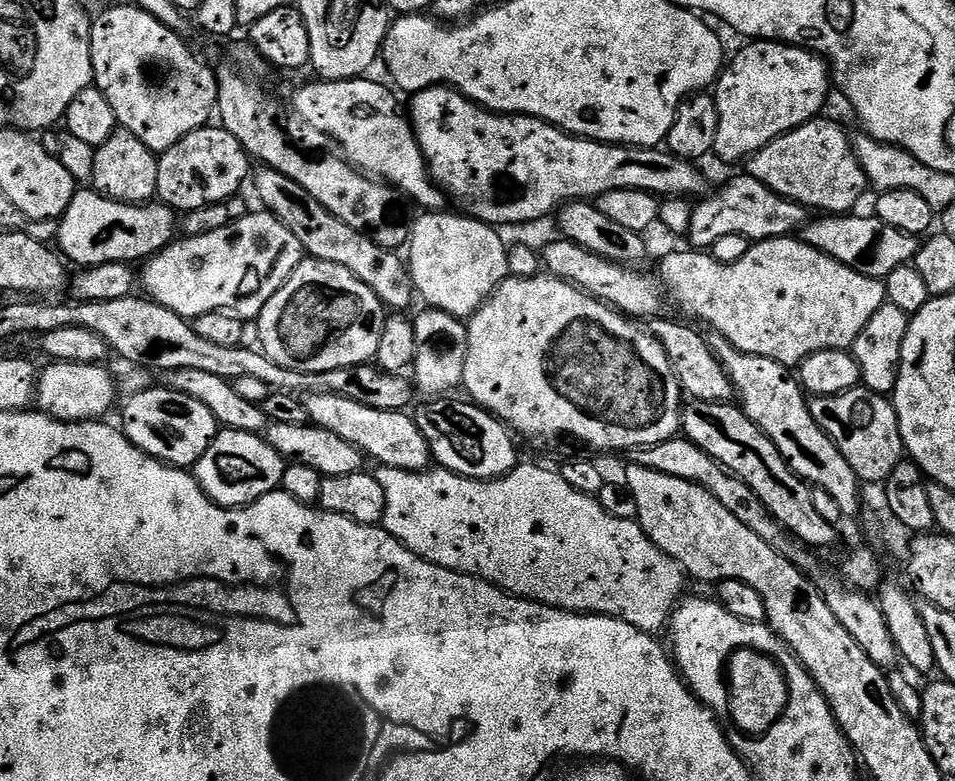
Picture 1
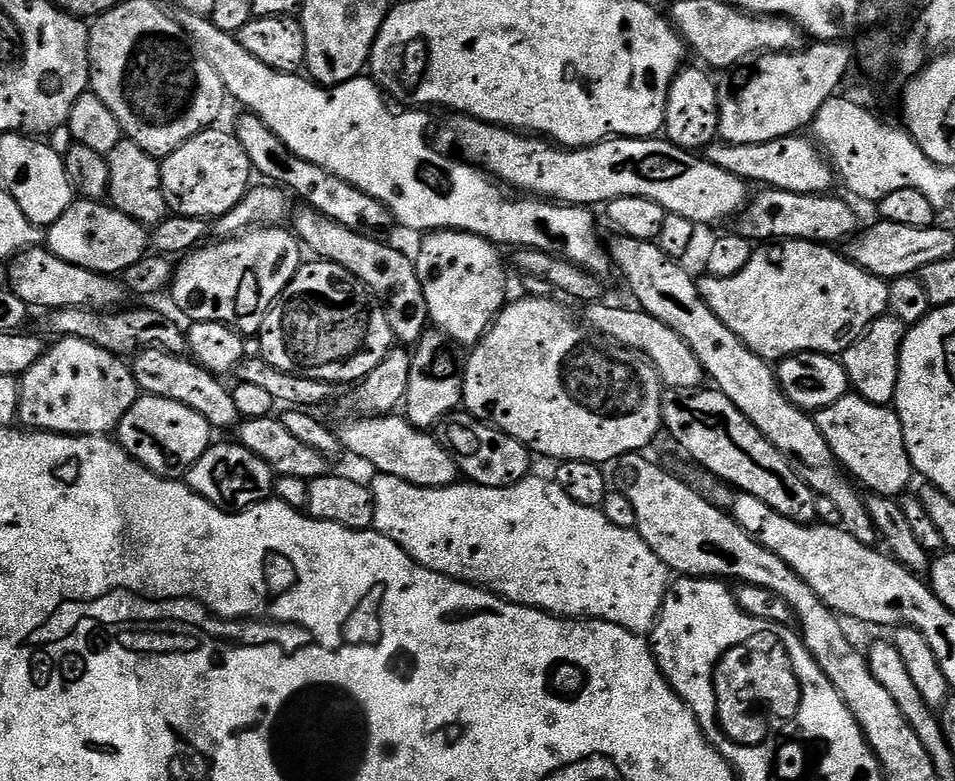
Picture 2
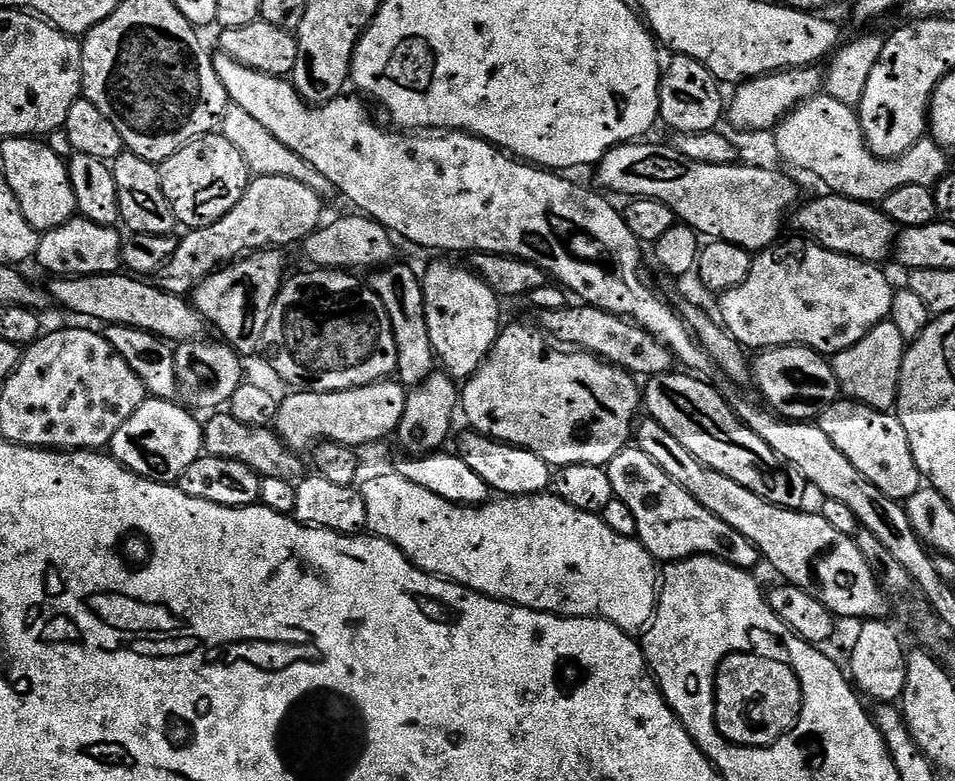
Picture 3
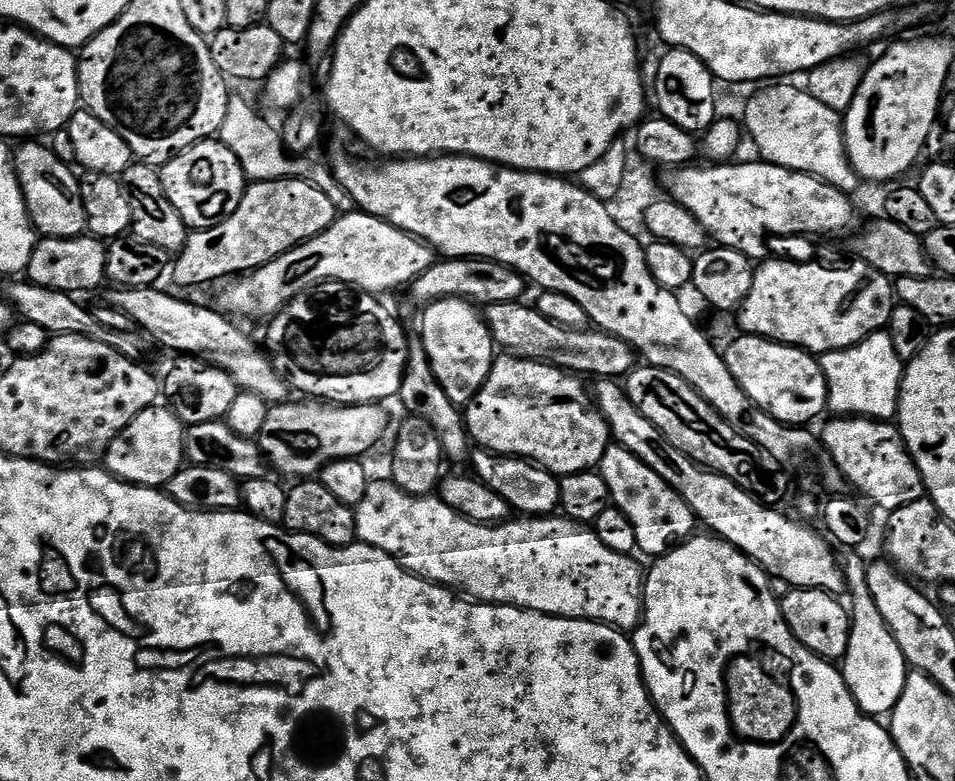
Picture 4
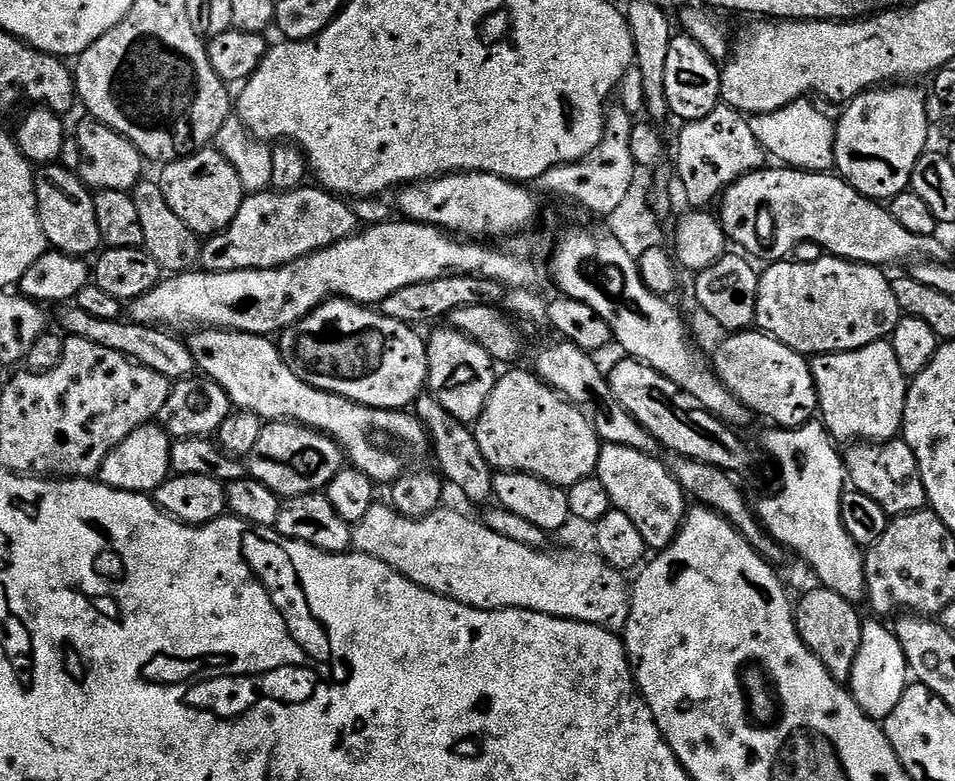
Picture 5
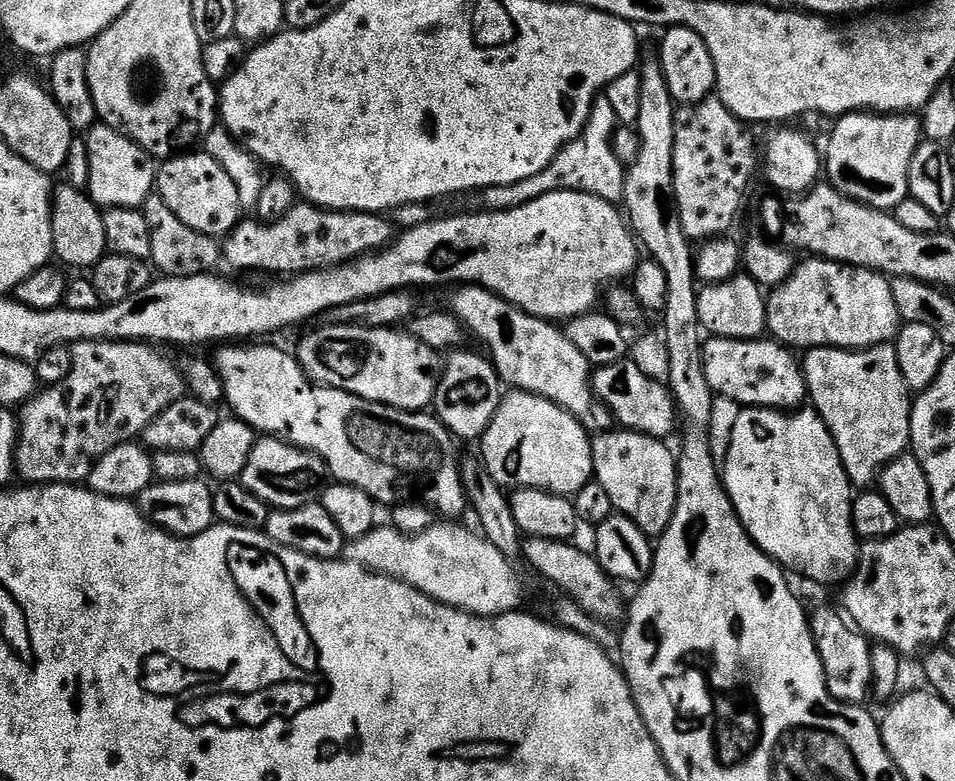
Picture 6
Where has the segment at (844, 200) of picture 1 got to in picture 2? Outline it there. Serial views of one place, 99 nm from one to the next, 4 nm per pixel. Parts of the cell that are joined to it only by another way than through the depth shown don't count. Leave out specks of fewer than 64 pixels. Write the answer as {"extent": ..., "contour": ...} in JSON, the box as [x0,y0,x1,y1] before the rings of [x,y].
{"extent":[703,134,834,194],"contour":[[[804,134],[788,135],[756,145],[732,145],[717,142],[703,149],[703,159],[714,166],[734,174],[739,180],[756,186],[777,188],[794,194],[828,194],[833,191],[834,171],[828,158],[809,137]]]}

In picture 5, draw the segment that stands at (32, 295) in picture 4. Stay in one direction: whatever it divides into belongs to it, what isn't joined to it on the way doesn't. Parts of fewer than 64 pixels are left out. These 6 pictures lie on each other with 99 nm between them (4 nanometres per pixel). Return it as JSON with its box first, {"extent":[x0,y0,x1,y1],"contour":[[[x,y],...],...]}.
{"extent":[60,306,198,382],"contour":[[[75,306],[65,307],[61,312],[64,313],[60,316],[60,324],[65,328],[63,331],[68,336],[86,338],[86,342],[106,346],[106,350],[114,350],[125,356],[127,360],[146,366],[146,370],[154,370],[154,374],[162,374],[169,382],[189,380],[191,376],[197,375],[198,369],[194,362],[194,354],[190,354],[187,343],[176,337],[179,335],[163,327],[154,324],[134,324],[127,318],[119,320],[94,318],[94,314],[86,314],[86,310]]]}

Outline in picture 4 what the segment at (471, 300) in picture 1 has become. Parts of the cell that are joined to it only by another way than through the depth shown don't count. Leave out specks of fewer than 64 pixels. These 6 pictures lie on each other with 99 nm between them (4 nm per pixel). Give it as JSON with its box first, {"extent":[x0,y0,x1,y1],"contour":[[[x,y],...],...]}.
{"extent":[418,300,498,406],"contour":[[[435,300],[423,312],[418,340],[430,358],[434,378],[438,378],[442,390],[446,390],[446,398],[450,398],[453,404],[467,406],[478,390],[482,390],[492,369],[492,362],[498,355],[488,323],[484,321],[481,309],[470,300]]]}

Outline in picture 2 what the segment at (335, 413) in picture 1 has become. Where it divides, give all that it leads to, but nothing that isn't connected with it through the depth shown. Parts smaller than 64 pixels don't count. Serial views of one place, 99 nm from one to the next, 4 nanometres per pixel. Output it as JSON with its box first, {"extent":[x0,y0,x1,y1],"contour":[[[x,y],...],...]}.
{"extent":[338,414,461,488],"contour":[[[360,414],[355,418],[338,428],[340,447],[345,453],[353,452],[358,459],[365,460],[379,475],[402,478],[423,488],[445,488],[457,483],[461,470],[431,431],[416,428],[400,414]]]}

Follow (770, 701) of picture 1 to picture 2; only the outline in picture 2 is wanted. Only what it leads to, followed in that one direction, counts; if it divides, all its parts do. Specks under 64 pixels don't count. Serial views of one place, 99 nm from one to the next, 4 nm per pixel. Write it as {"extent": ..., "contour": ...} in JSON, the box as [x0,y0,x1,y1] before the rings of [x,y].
{"extent":[710,644,800,746],"contour":[[[737,644],[735,648],[723,653],[719,657],[720,660],[716,664],[716,677],[711,677],[710,688],[714,693],[714,700],[716,696],[716,716],[720,719],[720,728],[725,732],[727,739],[731,743],[739,744],[741,746],[747,746],[749,744],[763,744],[769,736],[773,735],[781,726],[791,722],[798,714],[798,706],[800,705],[800,683],[798,678],[794,674],[794,670],[790,666],[790,658],[788,657],[788,651],[779,646],[771,646],[772,648],[752,648],[756,646],[749,646],[748,644]]]}

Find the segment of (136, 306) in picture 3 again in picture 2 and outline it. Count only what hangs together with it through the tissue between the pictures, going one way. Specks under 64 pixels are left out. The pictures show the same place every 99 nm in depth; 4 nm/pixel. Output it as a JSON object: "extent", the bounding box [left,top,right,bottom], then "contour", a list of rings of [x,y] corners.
{"extent":[7,246,126,310],"contour":[[[37,246],[28,248],[24,252],[17,252],[11,257],[8,268],[7,287],[22,302],[28,304],[29,309],[48,308],[94,308],[97,310],[116,310],[125,303],[126,289],[115,275],[103,272],[91,272],[82,266],[74,266],[70,262],[62,262],[47,247]]]}

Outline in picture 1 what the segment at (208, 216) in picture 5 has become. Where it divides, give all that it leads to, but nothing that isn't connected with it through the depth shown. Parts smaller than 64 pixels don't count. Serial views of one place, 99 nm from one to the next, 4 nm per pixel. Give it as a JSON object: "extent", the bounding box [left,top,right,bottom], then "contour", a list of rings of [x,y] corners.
{"extent":[156,126,250,213],"contour":[[[205,126],[186,134],[170,150],[158,156],[158,186],[156,194],[159,203],[168,205],[177,213],[193,212],[202,206],[228,200],[241,191],[244,179],[249,179],[250,157],[244,147],[227,132],[223,126]]]}

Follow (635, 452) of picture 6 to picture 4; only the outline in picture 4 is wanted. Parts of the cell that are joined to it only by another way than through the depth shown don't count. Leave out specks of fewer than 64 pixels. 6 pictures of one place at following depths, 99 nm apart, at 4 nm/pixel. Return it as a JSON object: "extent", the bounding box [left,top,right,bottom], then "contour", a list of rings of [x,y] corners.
{"extent":[598,446,698,558],"contour":[[[609,446],[606,454],[600,459],[598,471],[602,474],[602,478],[606,478],[606,486],[610,486],[613,505],[620,508],[622,514],[626,514],[626,518],[630,518],[631,524],[634,525],[634,538],[641,553],[644,551],[646,555],[652,556],[651,558],[662,557],[679,544],[683,544],[697,531],[698,521],[690,506],[686,506],[684,499],[666,481],[658,478],[658,474],[654,474],[654,470],[650,470],[650,466],[642,462],[642,458],[638,458],[630,450]]]}

